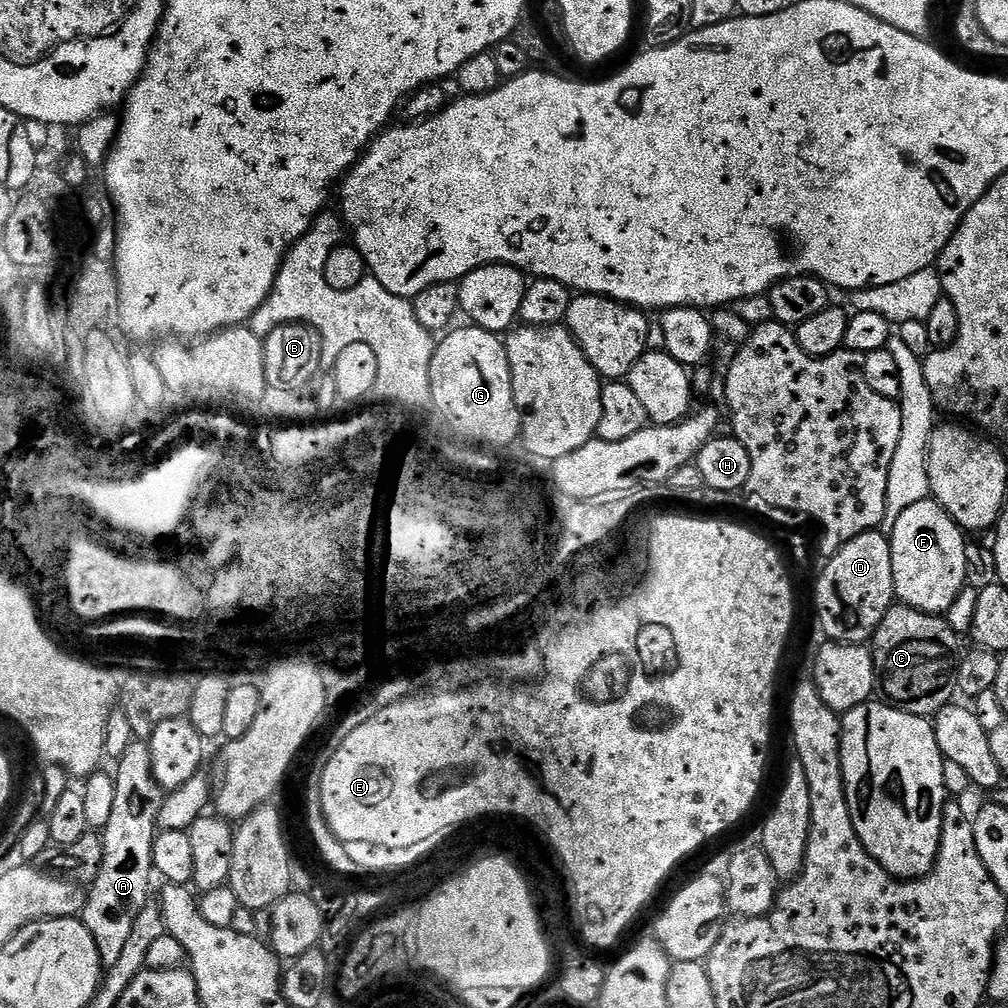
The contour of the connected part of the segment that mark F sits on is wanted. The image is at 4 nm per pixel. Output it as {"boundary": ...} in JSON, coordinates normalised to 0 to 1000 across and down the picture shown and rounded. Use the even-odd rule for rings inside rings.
{"boundary":[[[922,494],[907,498],[896,508],[883,535],[889,595],[916,607],[940,609],[960,575],[960,544],[952,521],[945,518],[944,511],[934,500]]]}

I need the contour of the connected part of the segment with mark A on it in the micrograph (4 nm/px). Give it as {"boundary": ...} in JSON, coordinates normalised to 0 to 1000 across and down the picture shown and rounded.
{"boundary":[[[131,736],[121,748],[117,757],[113,773],[115,783],[113,784],[113,802],[110,805],[108,817],[101,822],[103,830],[103,854],[97,863],[97,871],[86,882],[83,894],[81,912],[93,935],[97,938],[99,955],[104,961],[113,958],[121,947],[121,942],[133,920],[133,911],[137,911],[139,904],[149,895],[147,880],[153,874],[153,862],[151,860],[151,840],[155,834],[157,818],[155,813],[159,807],[159,801],[163,799],[164,783],[159,781],[151,767],[151,753],[146,737]]]}

